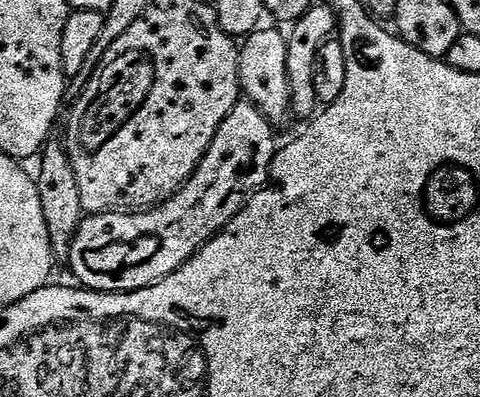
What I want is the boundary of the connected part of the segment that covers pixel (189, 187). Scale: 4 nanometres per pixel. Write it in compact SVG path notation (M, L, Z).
M241 101L234 105L234 109L226 117L226 121L222 121L222 125L218 129L218 133L214 137L214 141L210 145L210 149L206 149L206 153L202 157L202 161L198 165L198 169L194 169L192 176L185 181L180 190L174 192L166 202L160 203L156 207L147 209L133 209L131 211L104 211L100 215L89 214L87 217L80 220L80 227L76 231L76 236L72 239L72 248L68 254L66 263L67 266L72 266L72 271L76 274L75 282L83 285L90 291L106 291L115 293L118 291L137 291L138 289L146 289L150 285L160 283L170 273L174 273L186 261L190 261L192 257L200 252L204 246L217 234L224 230L232 219L240 212L248 203L251 195L256 194L269 182L272 174L272 162L278 150L278 142L276 143L277 132L274 130L272 123L267 119L253 103Z

